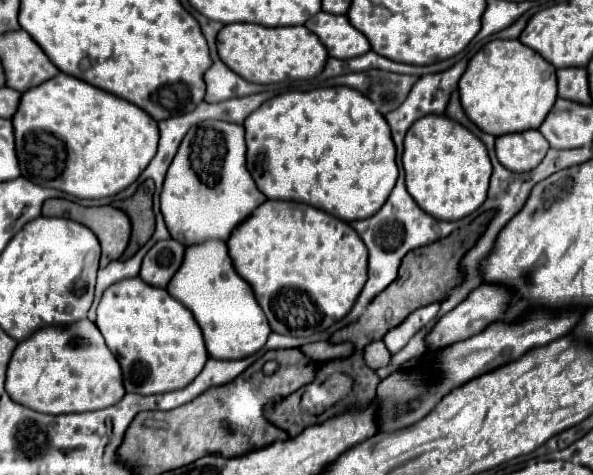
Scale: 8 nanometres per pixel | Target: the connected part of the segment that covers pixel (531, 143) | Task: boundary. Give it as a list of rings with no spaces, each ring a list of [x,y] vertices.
[[[535,129],[495,139],[495,153],[499,163],[515,173],[523,173],[537,167],[545,157],[547,149],[549,143]]]

